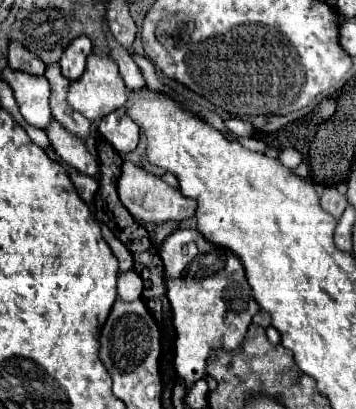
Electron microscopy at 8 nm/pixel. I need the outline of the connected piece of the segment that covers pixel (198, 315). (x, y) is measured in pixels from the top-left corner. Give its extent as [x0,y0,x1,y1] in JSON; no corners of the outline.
[159,227,259,389]

